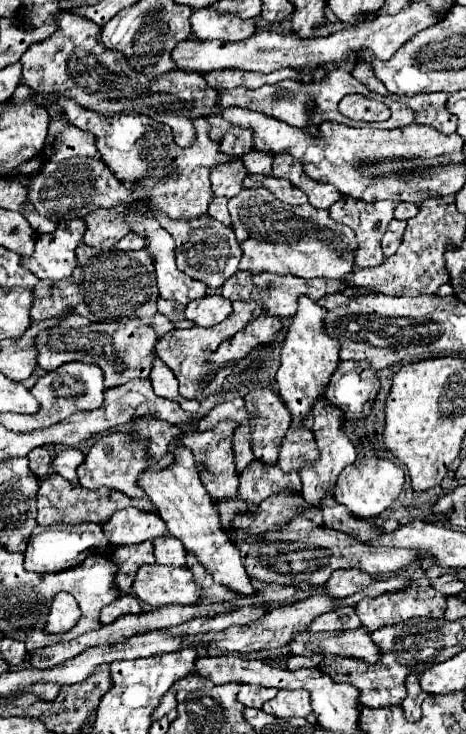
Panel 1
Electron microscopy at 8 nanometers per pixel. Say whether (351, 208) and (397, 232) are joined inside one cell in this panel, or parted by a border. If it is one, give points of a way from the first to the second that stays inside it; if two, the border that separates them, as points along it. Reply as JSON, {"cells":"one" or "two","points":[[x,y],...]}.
{"cells":"two","points":[[386,258],[383,255],[381,249],[381,241],[383,235],[386,233],[387,227],[390,226]]}

